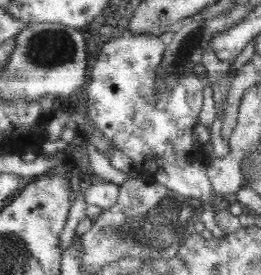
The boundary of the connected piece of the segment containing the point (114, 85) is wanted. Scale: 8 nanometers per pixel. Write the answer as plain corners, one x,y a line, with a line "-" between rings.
122,35
105,39
101,54
97,57
91,77
86,81
84,101
88,106
88,117
111,139
115,148
133,160
134,170
148,182
166,186
183,198
195,198
201,202
213,202
214,192
206,170
209,155
202,143
195,137
195,127
199,124
199,112
203,105
205,85
195,73
187,73
177,79
177,85
154,93
156,71
162,62
165,51
165,37
153,35

